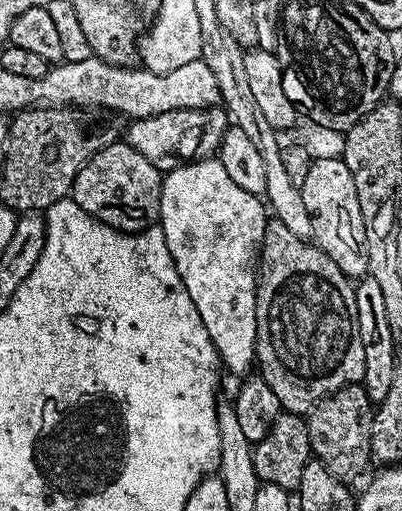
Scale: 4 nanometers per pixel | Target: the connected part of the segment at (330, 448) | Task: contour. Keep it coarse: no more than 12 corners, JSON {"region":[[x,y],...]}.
{"region":[[354,382],[307,414],[311,454],[342,480],[371,462],[374,403]]}

